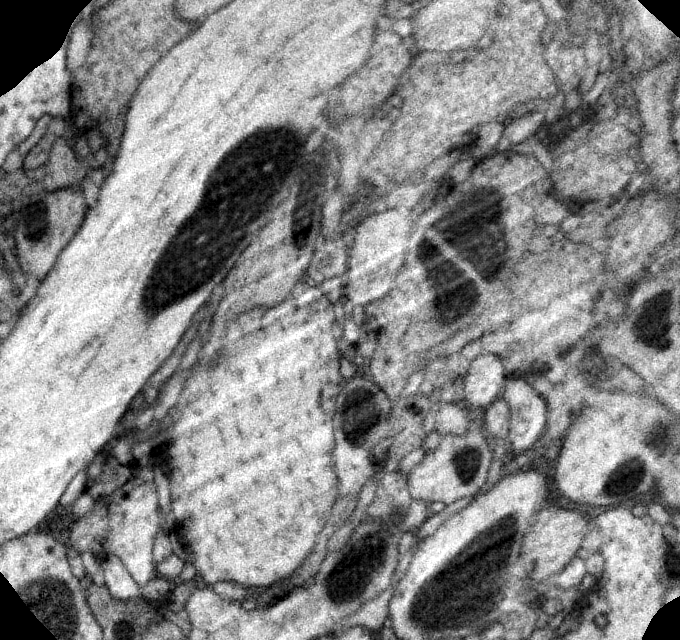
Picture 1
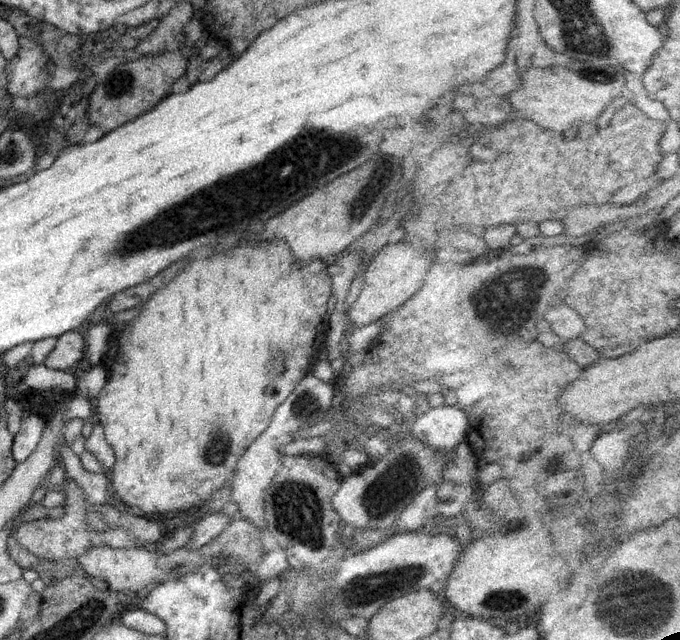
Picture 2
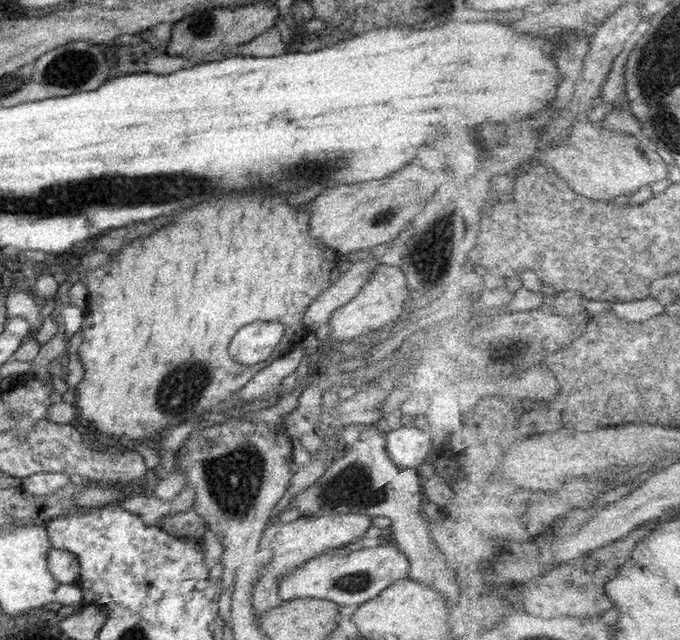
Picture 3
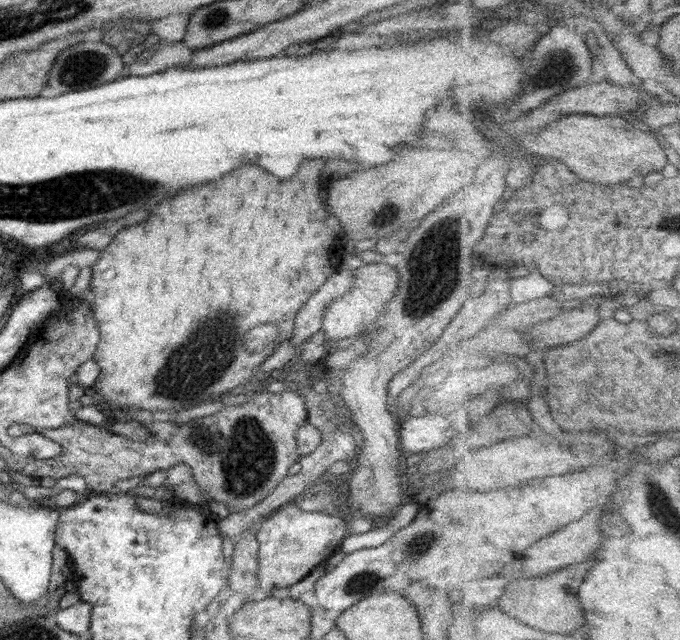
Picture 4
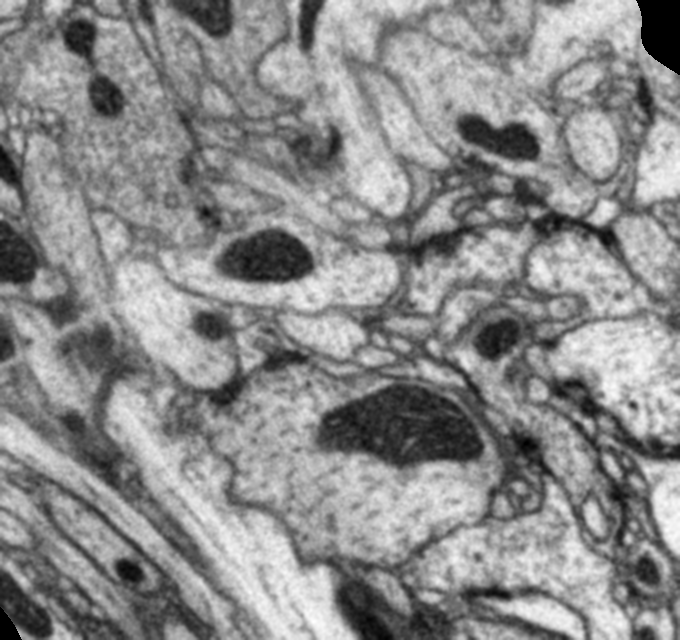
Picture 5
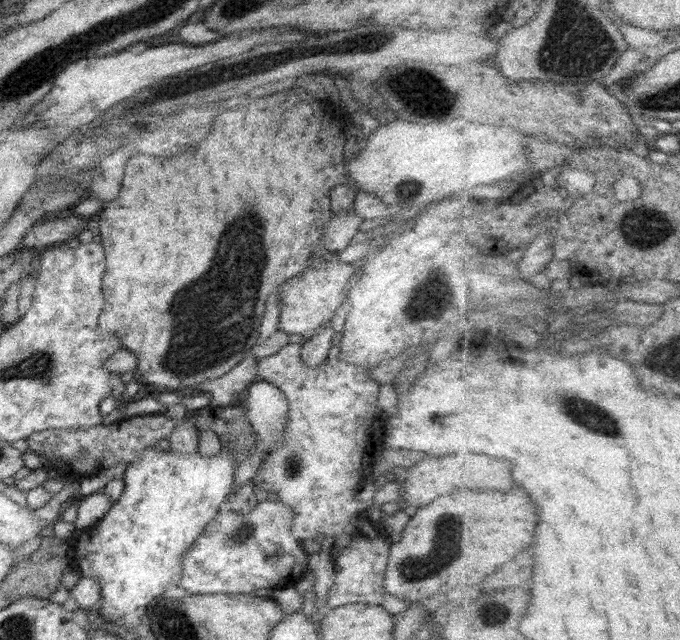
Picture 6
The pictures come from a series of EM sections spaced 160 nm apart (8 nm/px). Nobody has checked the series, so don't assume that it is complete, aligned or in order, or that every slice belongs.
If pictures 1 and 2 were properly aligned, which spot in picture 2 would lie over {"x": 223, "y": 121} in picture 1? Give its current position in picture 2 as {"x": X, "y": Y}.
{"x": 327, "y": 89}

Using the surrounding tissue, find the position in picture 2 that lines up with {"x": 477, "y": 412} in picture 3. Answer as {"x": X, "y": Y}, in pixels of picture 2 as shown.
{"x": 504, "y": 362}

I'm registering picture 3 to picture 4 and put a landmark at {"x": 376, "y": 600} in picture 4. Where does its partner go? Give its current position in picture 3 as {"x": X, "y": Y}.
{"x": 383, "y": 597}

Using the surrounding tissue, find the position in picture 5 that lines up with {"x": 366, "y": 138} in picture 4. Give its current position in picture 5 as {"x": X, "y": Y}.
{"x": 168, "y": 386}

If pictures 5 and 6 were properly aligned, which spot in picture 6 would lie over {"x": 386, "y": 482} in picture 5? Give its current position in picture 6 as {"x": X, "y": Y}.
{"x": 176, "y": 281}

